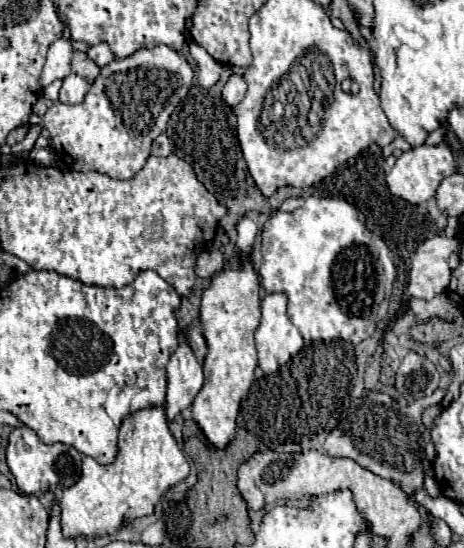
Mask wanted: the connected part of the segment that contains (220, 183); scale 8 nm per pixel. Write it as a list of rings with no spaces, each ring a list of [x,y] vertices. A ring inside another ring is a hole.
[[[224,66],[218,86],[212,86],[208,90],[190,88],[188,96],[172,112],[166,136],[172,140],[172,152],[180,156],[182,160],[188,160],[188,164],[192,164],[198,180],[208,188],[208,192],[216,196],[216,200],[220,200],[220,204],[224,204],[228,214],[238,216],[238,218],[250,210],[270,214],[286,198],[292,196],[292,188],[282,188],[272,198],[266,198],[260,194],[254,180],[250,176],[244,176],[248,168],[246,168],[246,162],[242,158],[242,150],[236,138],[236,116],[220,98],[220,92],[228,76],[232,76],[232,68]]]

